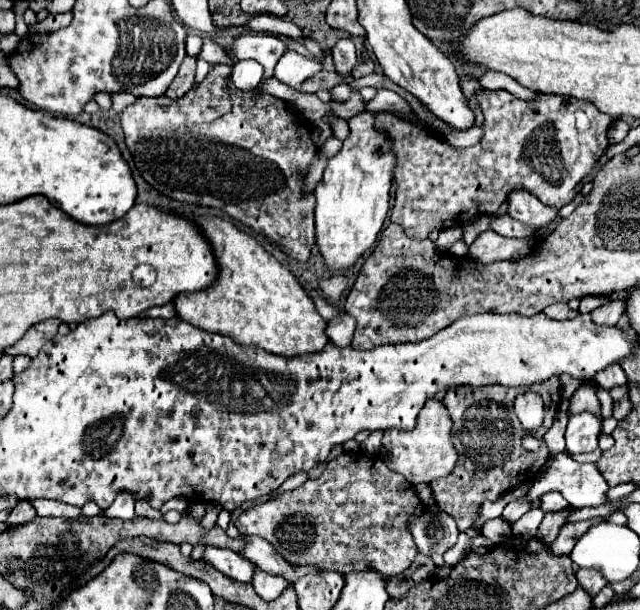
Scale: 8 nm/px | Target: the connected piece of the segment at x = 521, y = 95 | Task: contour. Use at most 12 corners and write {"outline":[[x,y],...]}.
{"outline":[[483,73],[483,89],[505,89],[517,99],[535,99],[537,93],[521,87],[503,73]]}

